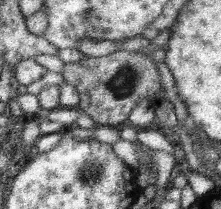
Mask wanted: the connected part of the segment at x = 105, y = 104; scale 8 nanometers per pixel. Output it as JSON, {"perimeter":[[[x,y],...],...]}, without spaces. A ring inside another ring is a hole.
{"perimeter":[[[148,45],[142,51],[126,51],[116,50],[107,56],[102,57],[82,57],[81,60],[75,63],[64,64],[64,69],[61,76],[67,84],[74,86],[80,95],[78,109],[84,110],[88,116],[96,122],[97,126],[116,125],[126,120],[129,117],[132,108],[140,102],[140,100],[156,100],[158,96],[165,98],[163,86],[161,84],[160,74],[156,69],[156,58],[154,54],[158,52],[157,45]]]}

